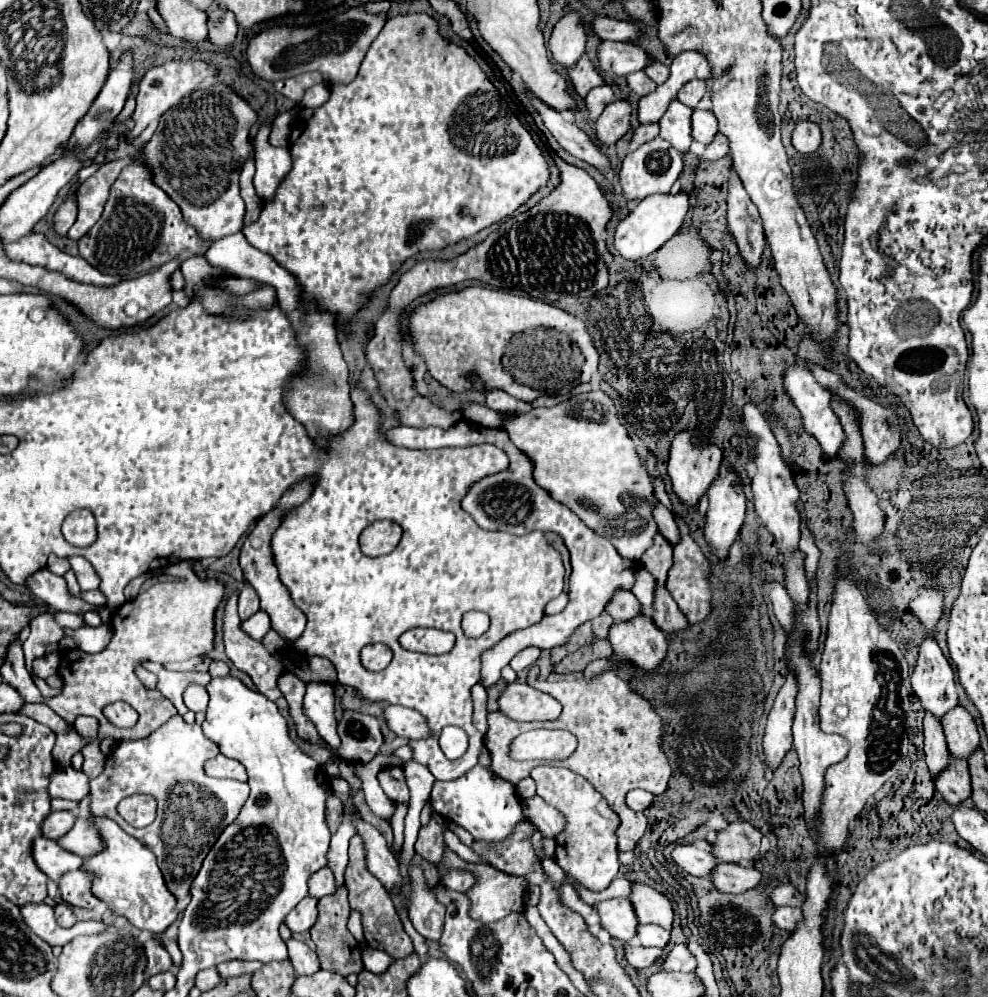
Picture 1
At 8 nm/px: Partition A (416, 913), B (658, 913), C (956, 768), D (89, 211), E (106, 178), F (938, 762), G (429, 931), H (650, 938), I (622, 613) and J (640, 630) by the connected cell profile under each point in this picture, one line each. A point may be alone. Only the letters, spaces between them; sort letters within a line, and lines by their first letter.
A G
B
C
D E
F
H
I
J

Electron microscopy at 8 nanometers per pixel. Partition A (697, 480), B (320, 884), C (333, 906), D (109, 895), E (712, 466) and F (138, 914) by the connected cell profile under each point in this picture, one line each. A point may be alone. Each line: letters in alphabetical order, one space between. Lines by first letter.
A E
B
C
D F

